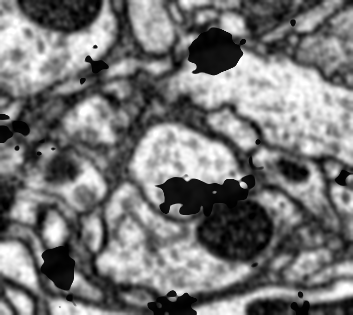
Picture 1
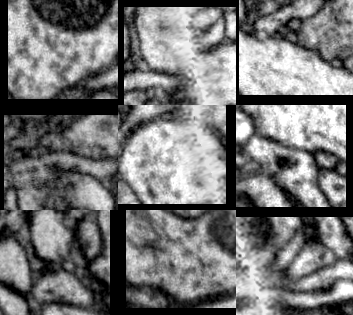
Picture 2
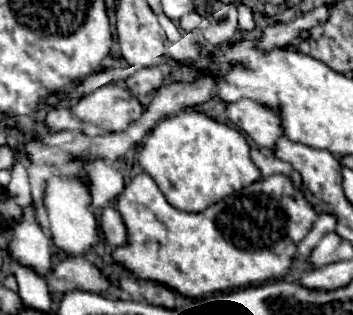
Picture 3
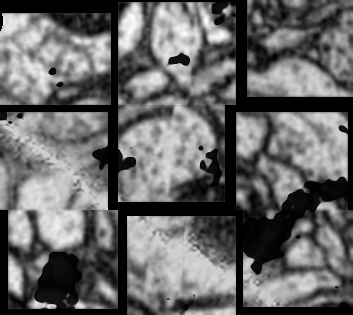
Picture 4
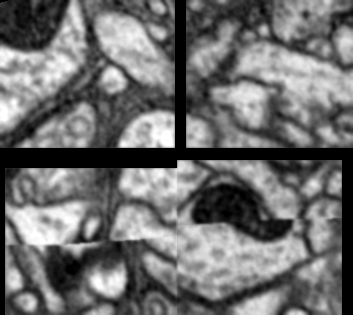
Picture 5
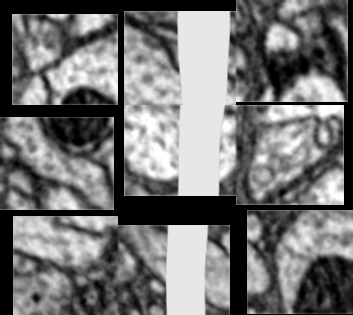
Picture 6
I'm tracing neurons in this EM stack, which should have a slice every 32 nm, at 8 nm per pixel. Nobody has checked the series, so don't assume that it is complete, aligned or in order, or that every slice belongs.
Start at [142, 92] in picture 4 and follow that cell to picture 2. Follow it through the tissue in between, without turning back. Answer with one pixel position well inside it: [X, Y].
[131, 103]

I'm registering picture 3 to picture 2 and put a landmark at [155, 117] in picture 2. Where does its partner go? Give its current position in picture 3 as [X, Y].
[177, 111]

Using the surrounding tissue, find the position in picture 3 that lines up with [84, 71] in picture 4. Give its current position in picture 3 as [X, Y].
[67, 75]

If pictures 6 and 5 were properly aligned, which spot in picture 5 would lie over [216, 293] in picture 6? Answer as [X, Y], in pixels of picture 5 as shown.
[134, 30]

